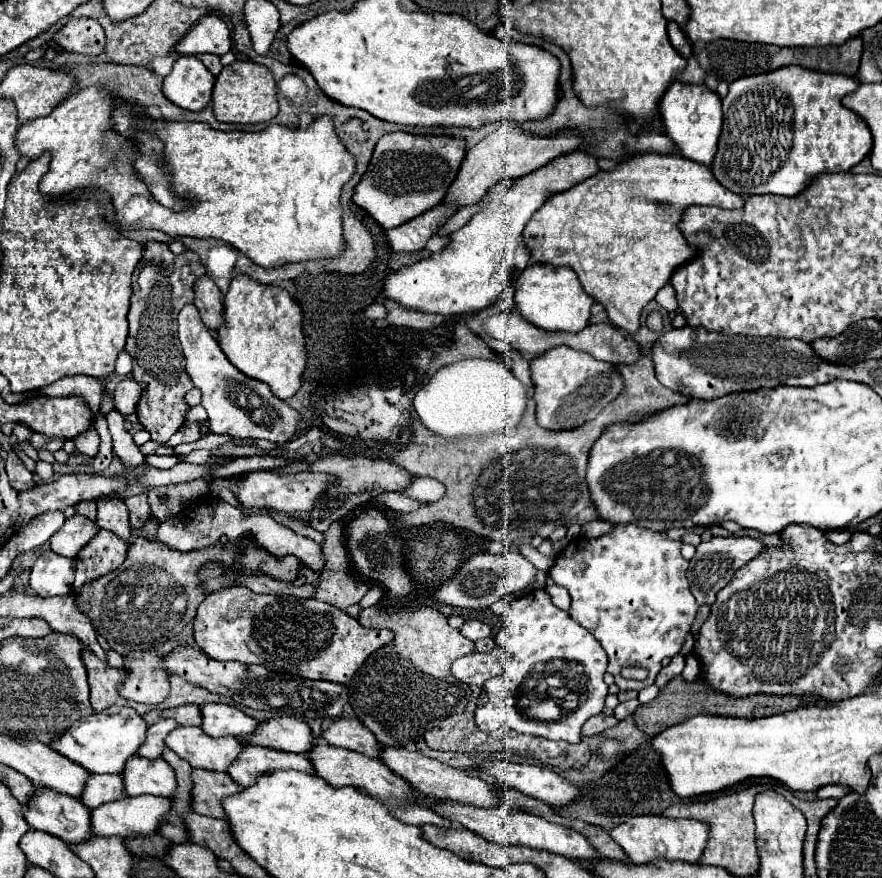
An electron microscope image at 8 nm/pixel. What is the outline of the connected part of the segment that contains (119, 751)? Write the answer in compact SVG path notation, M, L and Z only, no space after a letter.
M111 706L103 712L91 714L85 720L75 722L55 744L51 744L51 748L81 764L91 774L123 774L127 760L137 754L137 750L145 742L145 736L147 724L143 716L137 714L137 710Z

